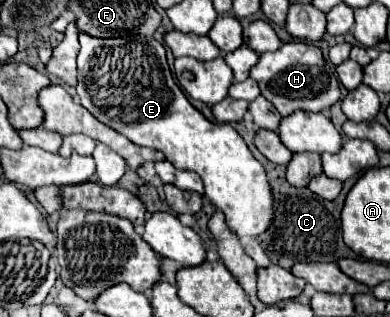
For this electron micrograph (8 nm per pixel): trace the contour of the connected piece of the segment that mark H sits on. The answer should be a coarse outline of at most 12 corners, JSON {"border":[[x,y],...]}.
{"border":[[283,43],[251,69],[281,117],[341,101],[321,49]]}

